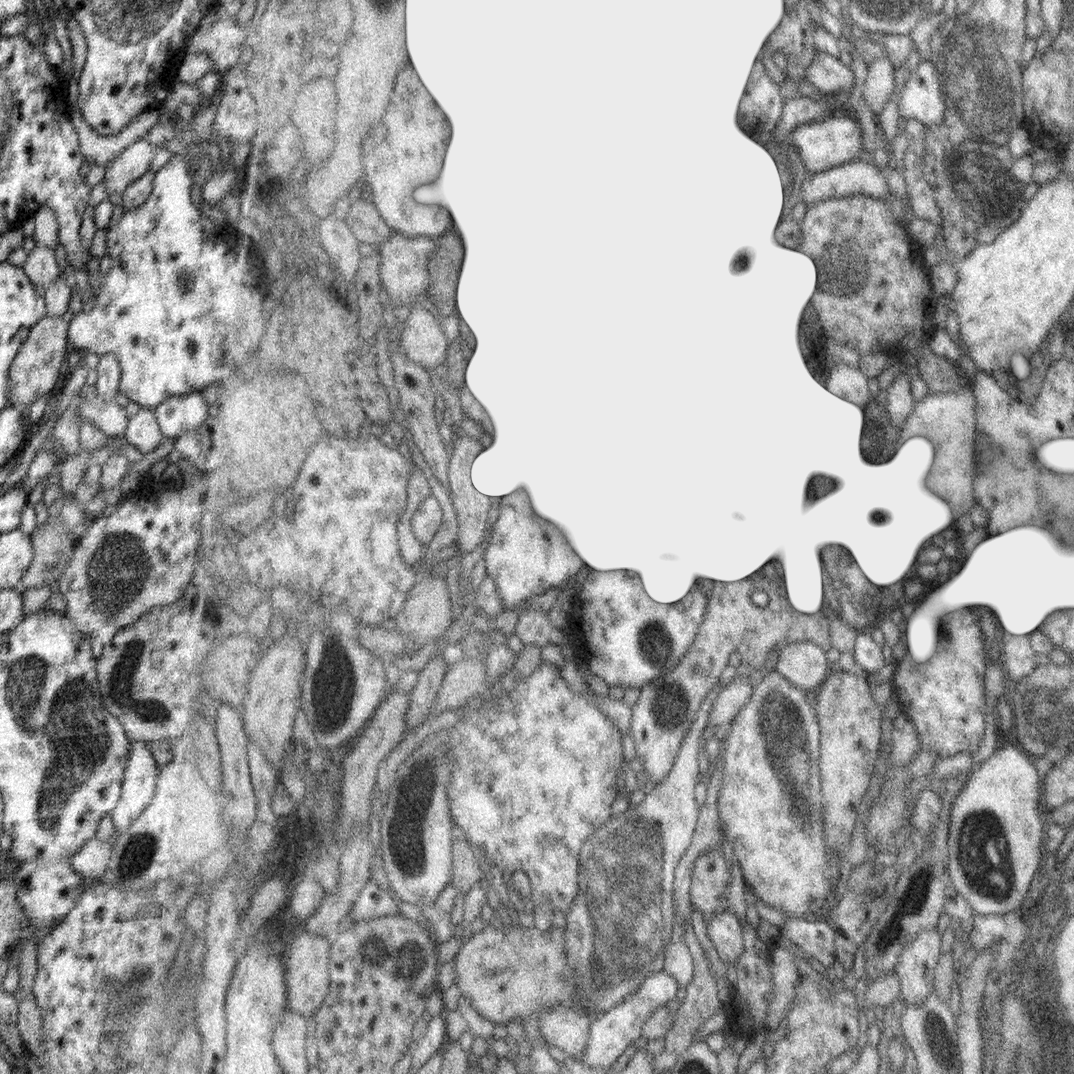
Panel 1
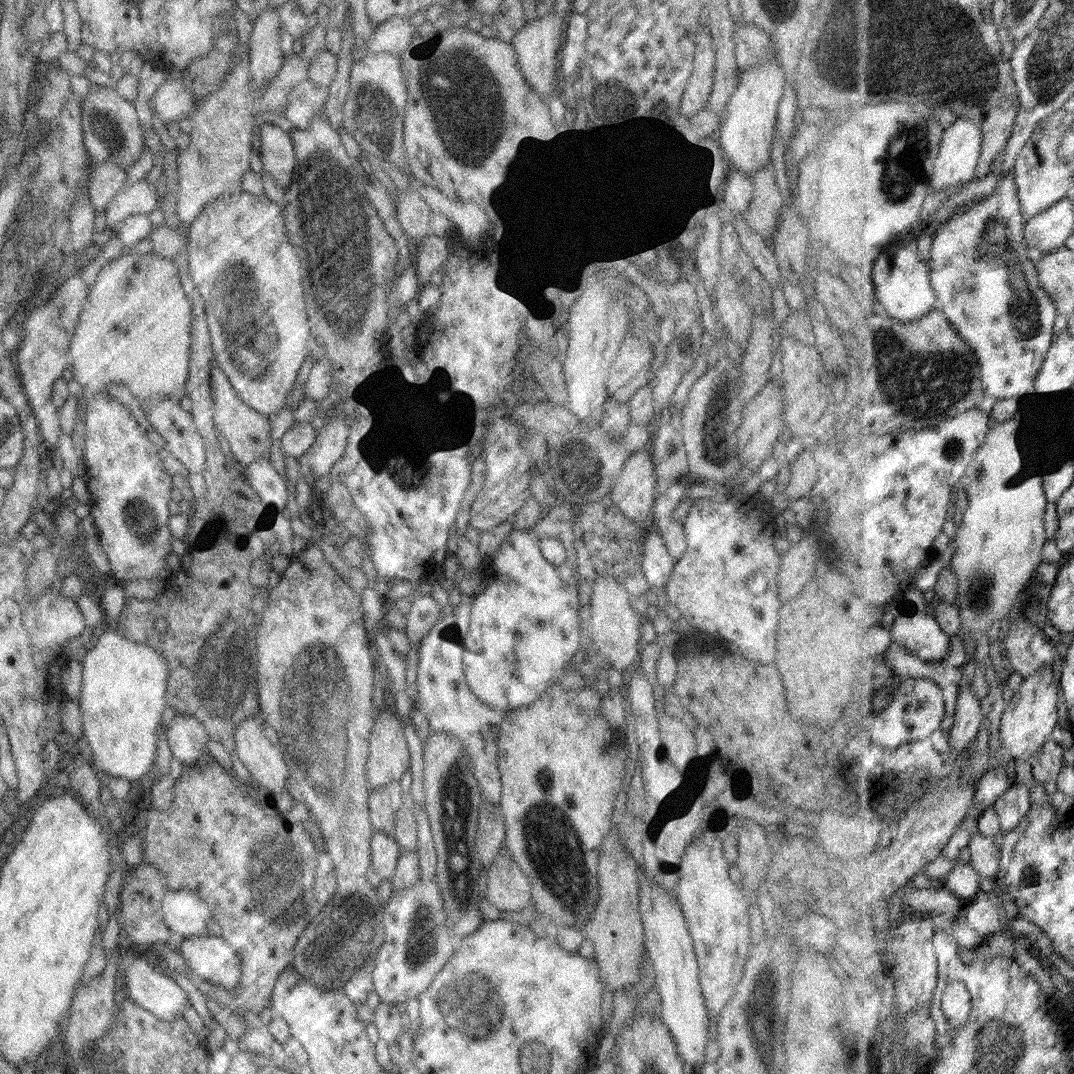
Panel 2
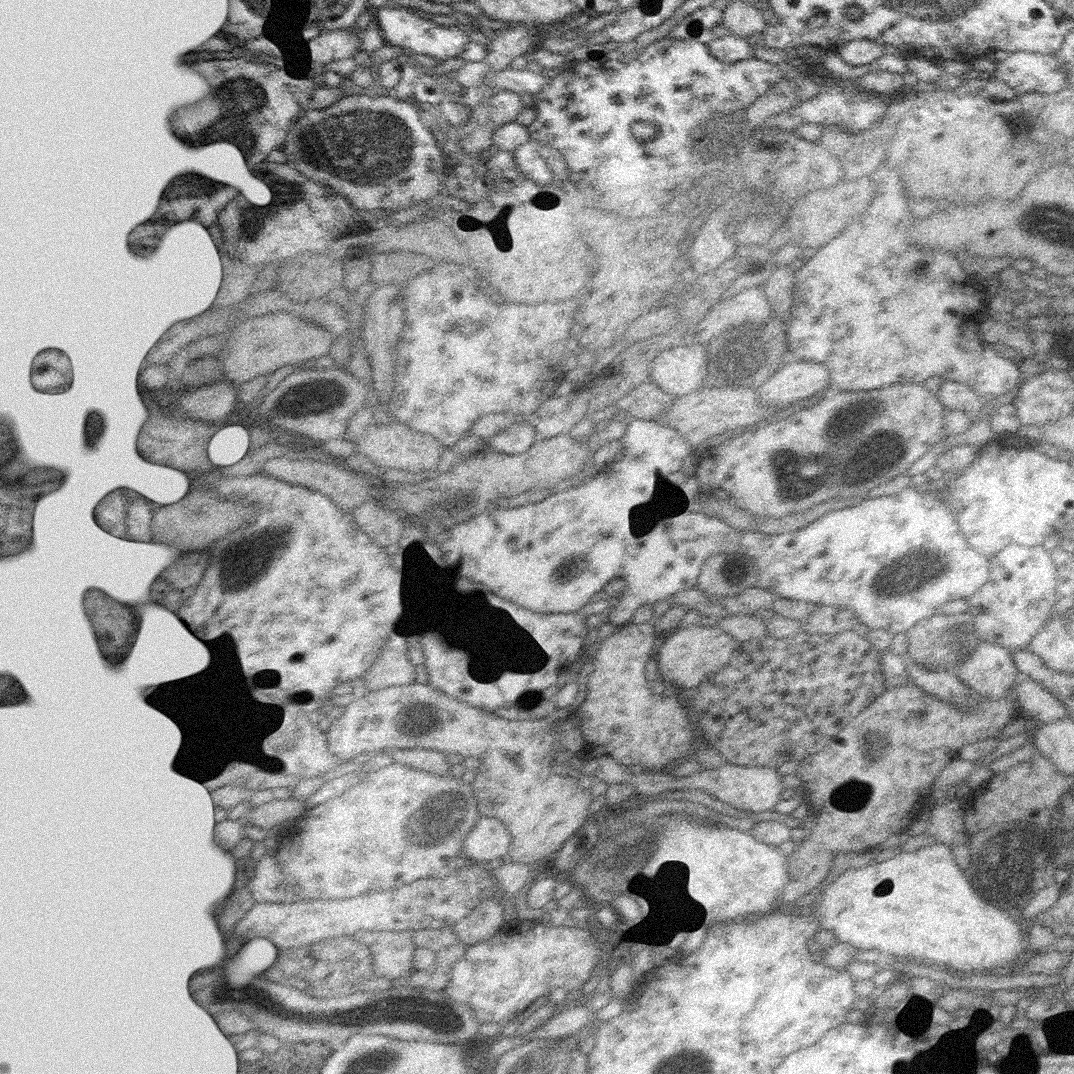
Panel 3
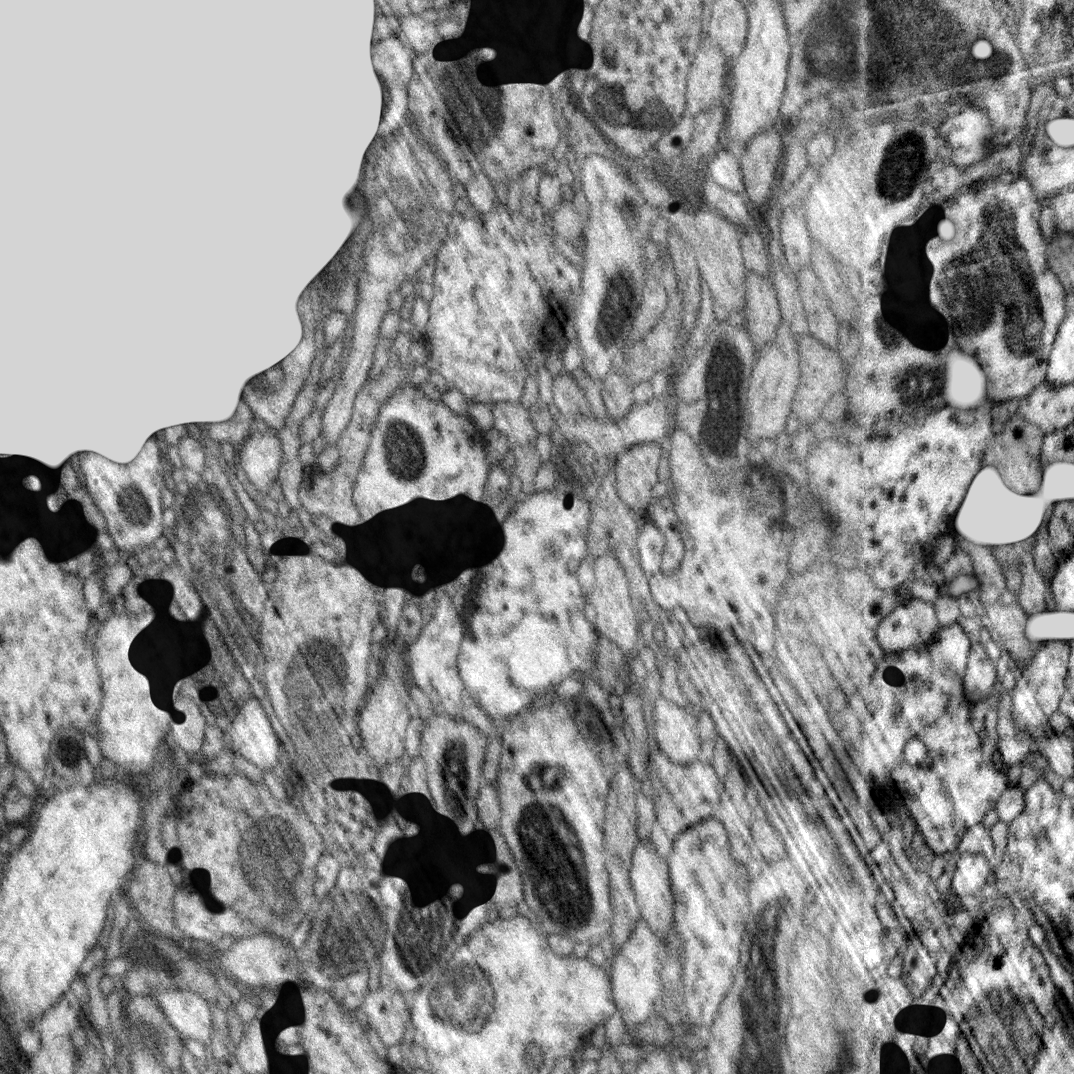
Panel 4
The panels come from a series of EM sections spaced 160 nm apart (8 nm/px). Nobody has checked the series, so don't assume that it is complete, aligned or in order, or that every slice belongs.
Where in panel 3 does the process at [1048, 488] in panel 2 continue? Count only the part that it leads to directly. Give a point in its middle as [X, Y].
[334, 43]

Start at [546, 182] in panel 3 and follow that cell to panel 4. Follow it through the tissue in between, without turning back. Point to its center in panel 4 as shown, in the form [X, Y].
[915, 623]

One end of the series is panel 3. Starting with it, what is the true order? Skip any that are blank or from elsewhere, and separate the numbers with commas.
3, 1, 4, 2

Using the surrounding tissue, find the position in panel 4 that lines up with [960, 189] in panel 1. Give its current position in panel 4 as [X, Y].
[160, 934]

